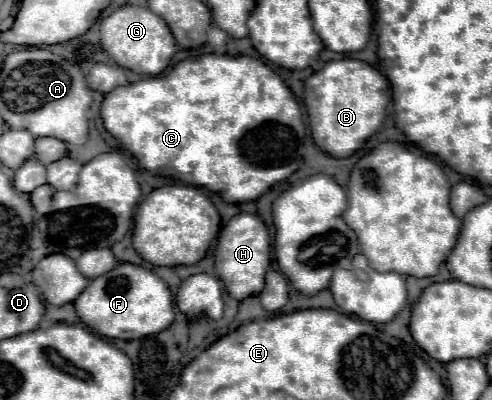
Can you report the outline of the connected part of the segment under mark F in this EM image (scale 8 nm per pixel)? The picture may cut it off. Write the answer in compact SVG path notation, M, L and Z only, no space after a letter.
M128 262L90 280L80 298L76 298L74 308L80 320L100 336L122 340L136 340L162 332L174 320L174 300L166 282L162 282L154 272Z

